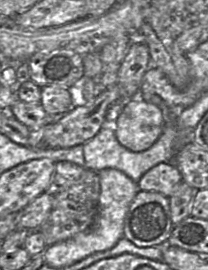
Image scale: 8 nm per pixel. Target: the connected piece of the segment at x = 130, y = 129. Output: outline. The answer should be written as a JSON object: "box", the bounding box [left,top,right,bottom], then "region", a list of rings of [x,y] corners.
{"box":[115,98,166,152],"region":[[[140,98],[125,102],[116,120],[115,135],[119,143],[132,152],[149,149],[161,136],[166,125],[166,113]]]}

